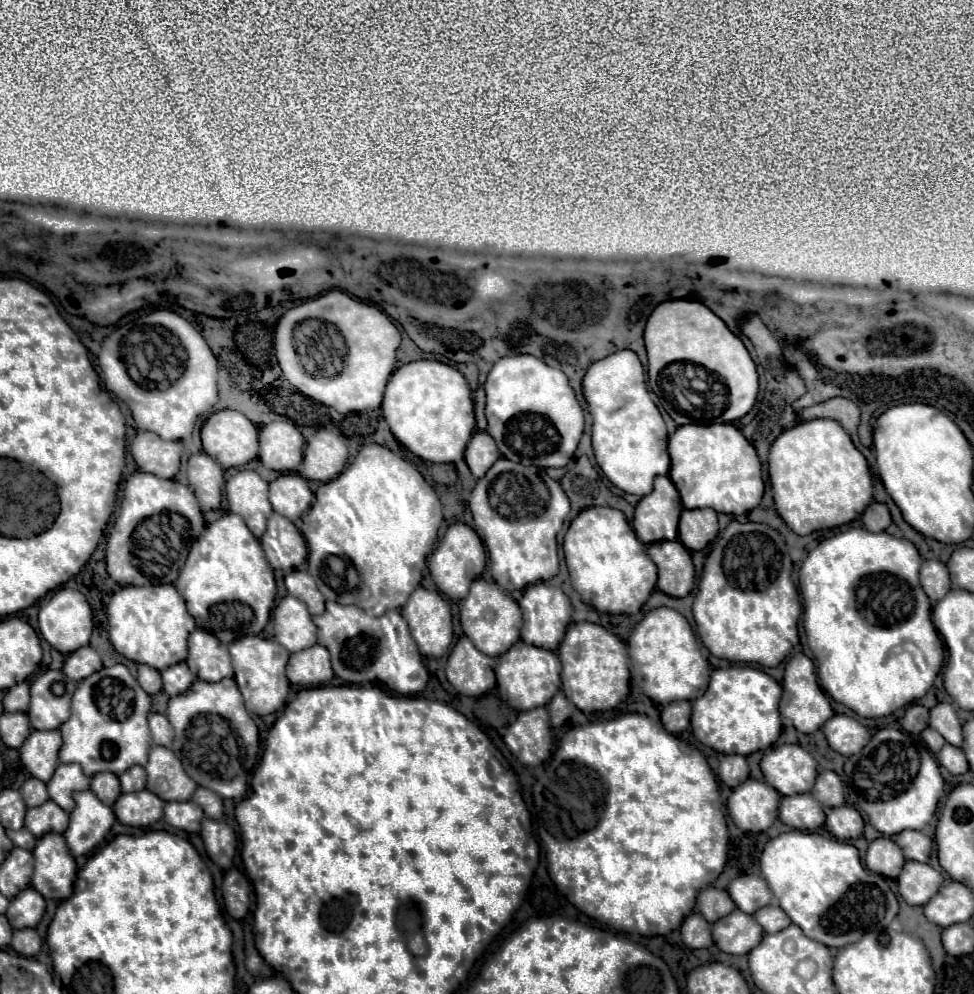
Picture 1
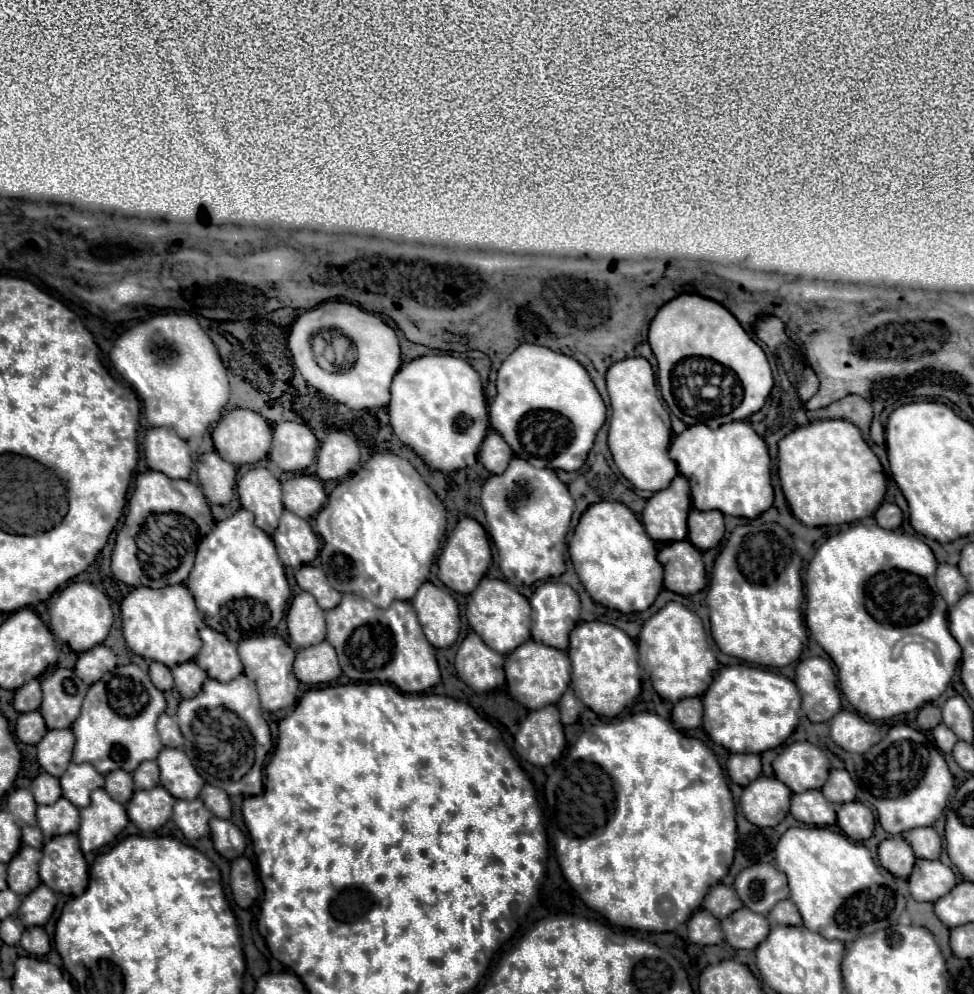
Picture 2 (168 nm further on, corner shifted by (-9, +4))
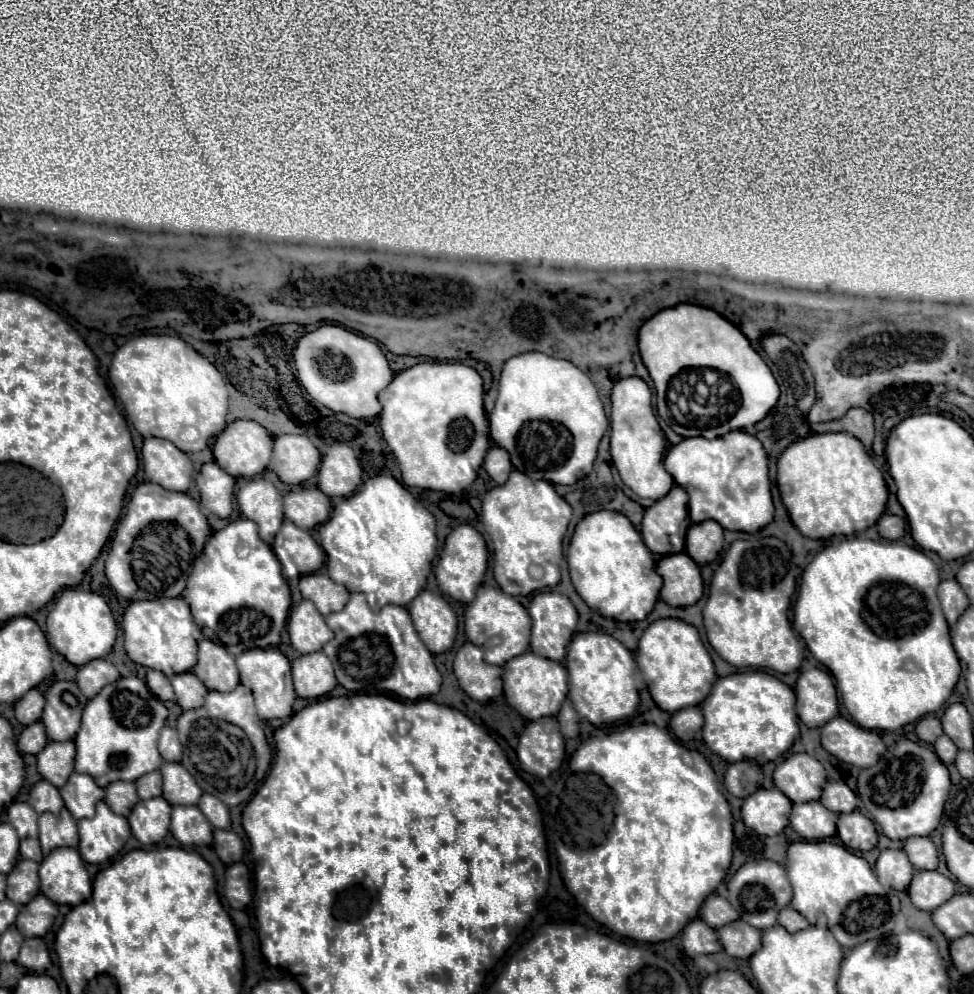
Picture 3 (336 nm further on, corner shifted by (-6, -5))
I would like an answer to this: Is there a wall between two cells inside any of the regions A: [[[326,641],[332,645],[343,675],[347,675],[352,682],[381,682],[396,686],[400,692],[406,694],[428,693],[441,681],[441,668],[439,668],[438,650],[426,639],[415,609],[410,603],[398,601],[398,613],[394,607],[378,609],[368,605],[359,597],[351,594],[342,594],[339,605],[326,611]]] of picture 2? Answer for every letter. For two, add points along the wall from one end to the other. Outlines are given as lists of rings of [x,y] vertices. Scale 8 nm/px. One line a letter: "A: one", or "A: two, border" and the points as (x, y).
A: one

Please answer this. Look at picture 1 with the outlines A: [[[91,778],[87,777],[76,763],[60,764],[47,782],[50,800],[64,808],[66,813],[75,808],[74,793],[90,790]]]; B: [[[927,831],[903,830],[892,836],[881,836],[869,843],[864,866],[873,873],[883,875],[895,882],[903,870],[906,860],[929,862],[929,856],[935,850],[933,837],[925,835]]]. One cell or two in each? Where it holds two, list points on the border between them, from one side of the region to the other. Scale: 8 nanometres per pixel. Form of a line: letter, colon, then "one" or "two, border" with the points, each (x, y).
A: one
B: two, border (890, 836), (899, 848), (906, 859)

